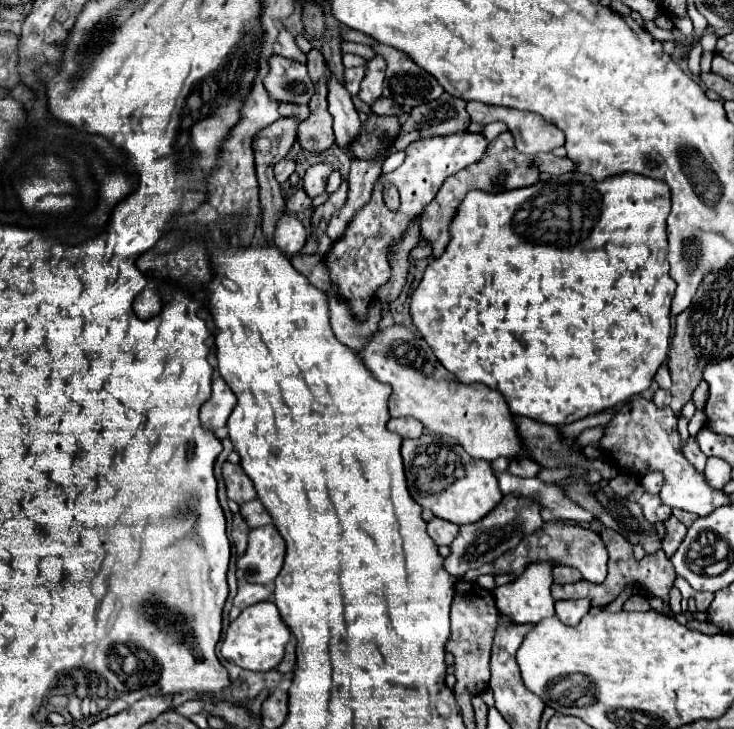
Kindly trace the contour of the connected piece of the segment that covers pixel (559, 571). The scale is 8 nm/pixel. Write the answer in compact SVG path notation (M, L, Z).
M557 565L553 569L553 583L575 583L581 579L581 573L573 567L565 567L565 565Z

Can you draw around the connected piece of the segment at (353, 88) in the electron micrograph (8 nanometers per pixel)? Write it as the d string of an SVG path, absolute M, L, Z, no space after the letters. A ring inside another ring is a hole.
M353 67L345 69L345 89L355 97L359 93L359 85L365 77L365 67Z

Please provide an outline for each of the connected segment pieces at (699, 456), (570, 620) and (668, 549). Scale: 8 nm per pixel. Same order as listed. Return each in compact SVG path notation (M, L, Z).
M689 437L689 443L687 443L687 447L683 449L683 455L685 455L685 459L699 471L699 473L703 473L703 469L705 469L705 461L707 461L707 457L699 451L699 447L697 447L697 443L693 441L693 437Z
M571 599L571 601L555 601L555 615L565 625L577 625L583 615L587 615L591 603L589 599Z
M673 515L667 521L663 521L663 525L665 525L665 537L661 541L661 549L665 551L667 557L671 557L677 551L679 543L685 539L687 527L677 517L673 517Z

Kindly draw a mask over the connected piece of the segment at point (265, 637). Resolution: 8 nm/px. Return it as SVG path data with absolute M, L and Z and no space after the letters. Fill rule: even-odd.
M261 601L257 605L251 605L249 609L243 609L241 615L229 625L225 641L221 645L221 655L229 663L235 663L249 671L271 671L283 659L283 651L289 637L291 633L287 625L281 621L275 603Z

